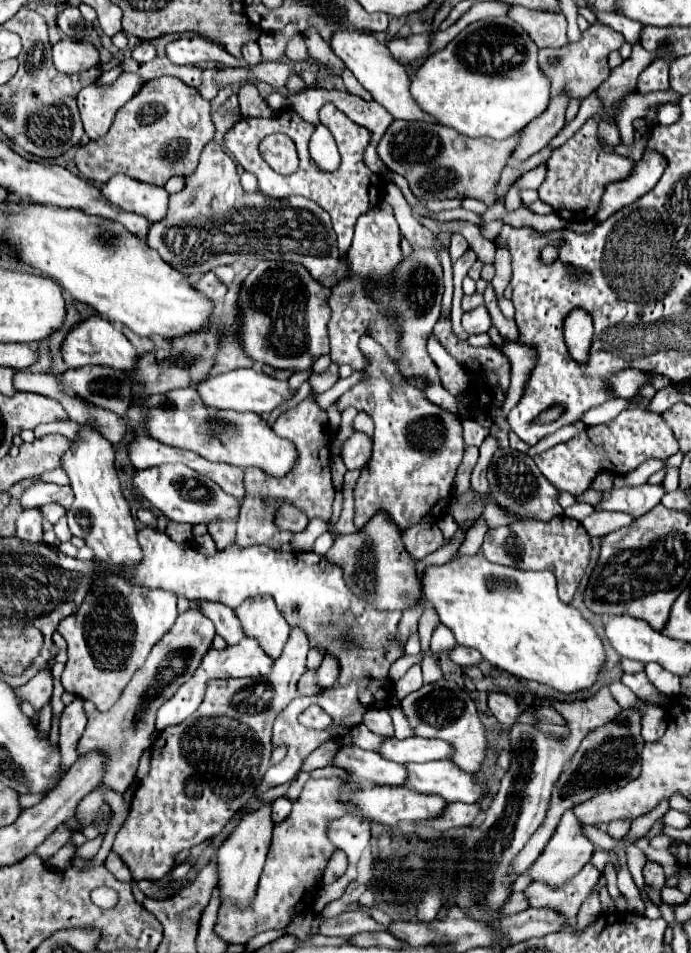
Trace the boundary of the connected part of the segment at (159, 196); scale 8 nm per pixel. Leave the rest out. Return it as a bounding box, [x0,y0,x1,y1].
[102,175,168,221]

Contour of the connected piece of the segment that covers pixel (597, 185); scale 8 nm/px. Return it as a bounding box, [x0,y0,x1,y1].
[538,117,632,221]

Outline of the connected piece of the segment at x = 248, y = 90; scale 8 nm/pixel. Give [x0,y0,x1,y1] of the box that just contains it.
[238,83,274,117]

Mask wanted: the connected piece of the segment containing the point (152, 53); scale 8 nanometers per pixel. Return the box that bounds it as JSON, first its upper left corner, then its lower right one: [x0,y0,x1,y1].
[132,41,156,61]

